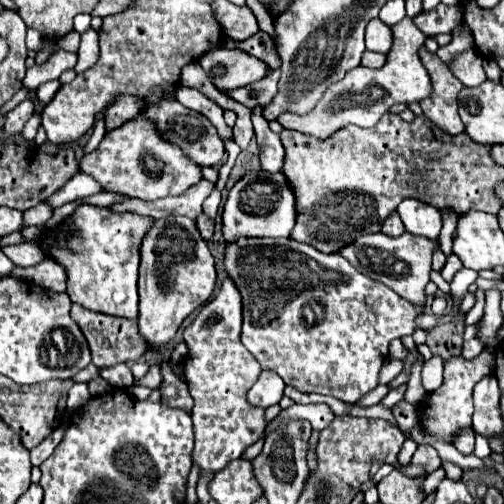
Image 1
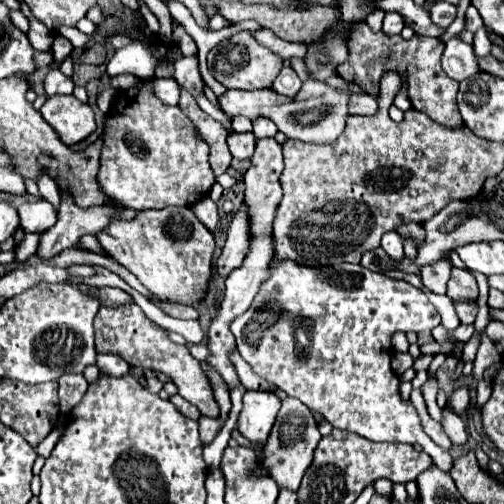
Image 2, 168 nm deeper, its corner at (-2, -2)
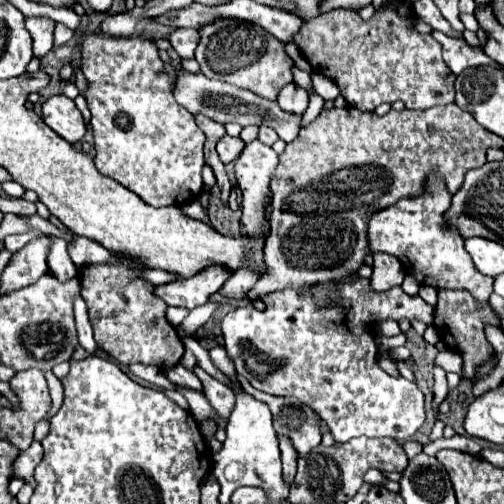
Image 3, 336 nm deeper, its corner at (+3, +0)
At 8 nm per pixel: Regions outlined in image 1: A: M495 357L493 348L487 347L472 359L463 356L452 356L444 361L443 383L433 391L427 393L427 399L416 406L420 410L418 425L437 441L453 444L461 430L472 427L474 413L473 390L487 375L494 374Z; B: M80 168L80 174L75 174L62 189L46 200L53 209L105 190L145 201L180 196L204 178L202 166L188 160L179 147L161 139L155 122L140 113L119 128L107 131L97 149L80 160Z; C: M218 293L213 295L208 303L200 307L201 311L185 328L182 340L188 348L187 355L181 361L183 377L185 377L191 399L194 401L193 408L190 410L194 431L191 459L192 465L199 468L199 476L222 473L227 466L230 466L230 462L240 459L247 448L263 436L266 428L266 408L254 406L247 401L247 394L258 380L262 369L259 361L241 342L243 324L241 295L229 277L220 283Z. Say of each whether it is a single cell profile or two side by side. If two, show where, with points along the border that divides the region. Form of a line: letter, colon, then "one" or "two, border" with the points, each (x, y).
A: one
B: two, border (82, 171), (89, 173), (105, 189)
C: one

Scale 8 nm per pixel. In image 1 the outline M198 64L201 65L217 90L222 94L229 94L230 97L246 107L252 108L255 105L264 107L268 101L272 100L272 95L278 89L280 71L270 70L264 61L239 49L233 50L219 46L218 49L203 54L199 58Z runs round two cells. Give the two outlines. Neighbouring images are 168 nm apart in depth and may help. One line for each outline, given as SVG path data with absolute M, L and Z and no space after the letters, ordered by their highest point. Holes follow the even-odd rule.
M222 46L203 54L198 64L215 88L225 95L262 80L270 72L267 64L259 58L239 49Z
M271 69L262 80L233 90L229 95L243 106L252 108L260 105L264 107L268 101L272 100L272 95L278 89L279 78L280 71Z

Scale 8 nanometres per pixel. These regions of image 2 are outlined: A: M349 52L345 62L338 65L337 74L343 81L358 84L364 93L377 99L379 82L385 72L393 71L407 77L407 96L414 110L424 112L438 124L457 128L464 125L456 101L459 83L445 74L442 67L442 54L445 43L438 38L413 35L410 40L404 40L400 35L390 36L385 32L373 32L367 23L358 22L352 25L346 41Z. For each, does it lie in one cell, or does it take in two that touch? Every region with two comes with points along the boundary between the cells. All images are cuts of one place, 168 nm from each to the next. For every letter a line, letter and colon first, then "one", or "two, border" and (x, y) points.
A: one

